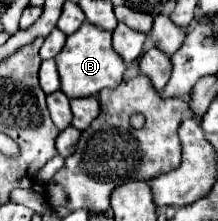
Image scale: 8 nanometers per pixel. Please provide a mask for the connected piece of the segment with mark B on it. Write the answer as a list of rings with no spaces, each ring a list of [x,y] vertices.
[[[84,22],[74,34],[66,38],[62,52],[54,60],[58,64],[60,90],[68,98],[96,96],[102,88],[116,88],[122,82],[126,70],[124,60],[112,48],[112,34],[90,22]]]

